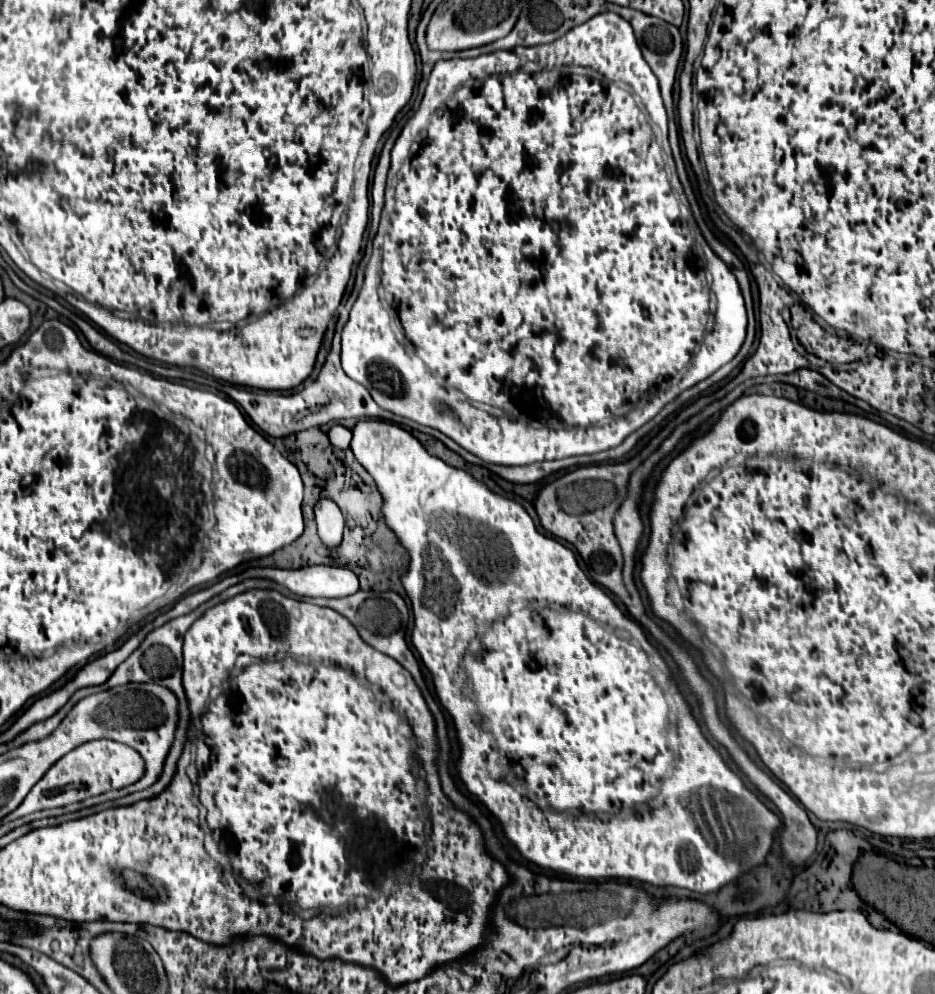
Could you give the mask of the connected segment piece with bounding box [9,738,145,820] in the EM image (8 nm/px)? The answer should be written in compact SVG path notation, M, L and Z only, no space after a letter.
M107 738L85 742L77 746L75 750L71 750L69 754L65 754L63 758L59 758L55 766L47 770L47 774L39 780L39 784L27 794L27 800L23 800L23 804L15 812L11 812L9 820L27 816L31 812L81 802L85 798L91 798L95 794L103 794L109 790L125 788L127 784L133 784L135 780L139 780L143 774L145 774L145 760L131 746L115 742L115 740L107 740Z

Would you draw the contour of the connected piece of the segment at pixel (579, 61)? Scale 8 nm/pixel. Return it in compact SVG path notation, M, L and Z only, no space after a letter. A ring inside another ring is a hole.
M601 12L585 24L571 28L551 44L497 50L469 60L439 60L433 66L419 110L409 118L391 150L391 170L387 176L378 232L373 239L359 298L343 328L341 364L345 374L363 384L383 410L447 434L481 460L501 466L527 466L619 446L631 432L655 418L681 392L731 362L747 334L745 300L735 274L711 252L693 218L676 172L668 140L668 117L657 88L659 80L645 62L631 24L615 12ZM529 62L535 62L541 68L529 70ZM565 66L581 66L583 70L577 74L549 70ZM709 288L717 296L717 314L713 332L705 336L710 314ZM519 406L531 410L531 416ZM539 408L549 408L553 417L546 422L532 417Z

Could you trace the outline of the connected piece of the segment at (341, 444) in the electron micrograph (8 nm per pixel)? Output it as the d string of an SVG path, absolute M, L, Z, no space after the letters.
M335 424L331 430L329 430L329 440L335 448L341 448L341 450L347 450L349 444L351 444L351 430L347 430L345 426L339 426Z

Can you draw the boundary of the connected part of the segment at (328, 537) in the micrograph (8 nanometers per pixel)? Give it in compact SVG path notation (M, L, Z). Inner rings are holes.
M321 500L315 506L315 522L317 522L317 534L321 542L327 548L337 548L343 538L343 516L339 506L333 500Z

